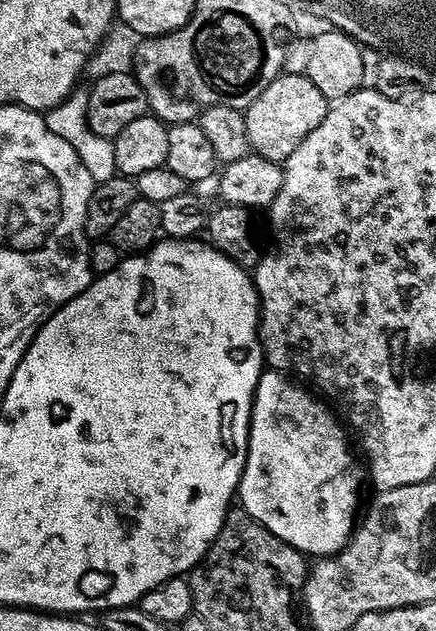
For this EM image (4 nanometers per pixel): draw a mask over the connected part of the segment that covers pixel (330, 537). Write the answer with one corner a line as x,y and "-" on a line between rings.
266,370
258,378
258,386
252,399
252,423
248,426
248,457
240,475
238,504
240,500
239,507
243,511
247,512
249,516
253,516
262,526
266,526
266,530
270,530
270,534
274,534
282,542
286,542
297,548
298,551
303,552
305,557
331,558
347,546
348,540
354,531
354,525
357,523
356,503
360,500
360,476
362,480
362,472
361,469
359,472
358,469
352,468
352,452
348,449
347,438
344,437
344,432
346,433
345,425
337,419
333,409
327,403
321,402
315,395
312,397
306,389
299,388
295,382
297,383
295,379
289,378
285,373
271,370

